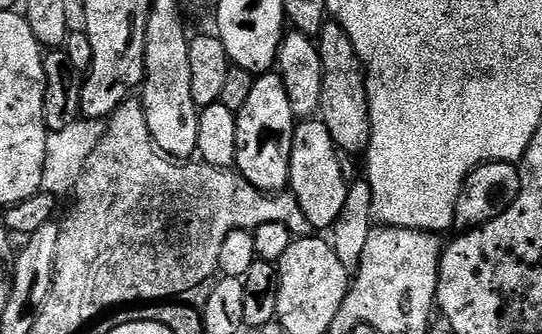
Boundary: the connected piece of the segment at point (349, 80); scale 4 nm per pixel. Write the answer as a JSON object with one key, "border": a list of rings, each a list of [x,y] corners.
{"border":[[[334,20],[324,23],[318,35],[318,49],[322,60],[322,100],[319,117],[326,124],[337,151],[345,155],[367,151],[372,135],[368,107],[368,80],[350,36]]]}

